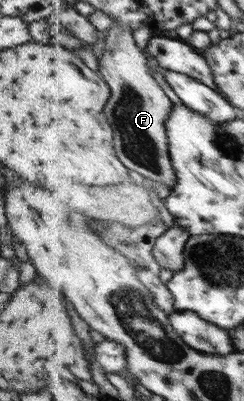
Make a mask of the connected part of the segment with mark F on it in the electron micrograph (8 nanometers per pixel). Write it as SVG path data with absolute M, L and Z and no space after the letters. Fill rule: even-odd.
M113 17L111 19L112 26L106 30L107 46L98 59L98 71L101 71L101 75L105 77L113 91L107 103L107 119L111 127L117 131L115 139L117 155L121 155L121 161L131 171L136 171L145 179L155 180L172 190L177 184L177 173L173 169L169 135L165 124L171 114L173 103L149 71L147 57L143 49L135 43L133 28L123 26Z

